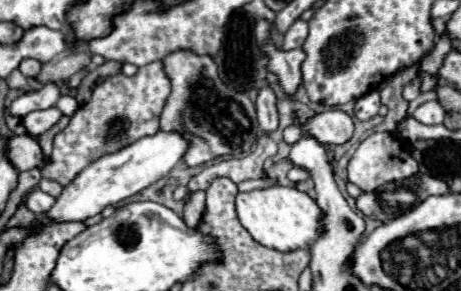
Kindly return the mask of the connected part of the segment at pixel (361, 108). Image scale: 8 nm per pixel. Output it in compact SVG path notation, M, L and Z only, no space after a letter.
M371 90L369 94L363 94L359 100L355 100L355 106L353 106L353 112L359 120L369 120L373 116L377 116L377 110L379 110L381 102L379 102L379 90Z

